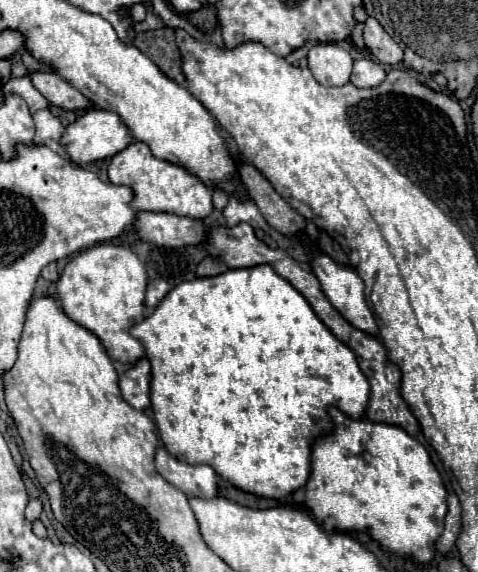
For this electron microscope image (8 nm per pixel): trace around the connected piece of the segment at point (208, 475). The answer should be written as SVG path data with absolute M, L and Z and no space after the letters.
M159 447L155 455L155 467L165 481L175 485L189 497L213 499L219 495L221 479L207 465L187 465L171 457L163 447Z

